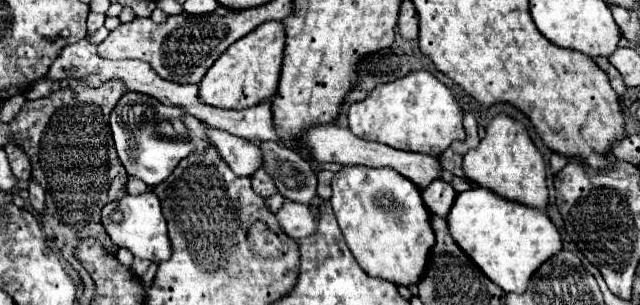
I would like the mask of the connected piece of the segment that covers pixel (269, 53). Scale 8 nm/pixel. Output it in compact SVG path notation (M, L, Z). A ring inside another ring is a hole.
M282 22L260 24L250 36L234 42L222 58L214 62L214 68L206 72L198 84L198 98L208 106L226 110L244 110L262 100L272 100L280 80L280 68L284 58L284 26Z

